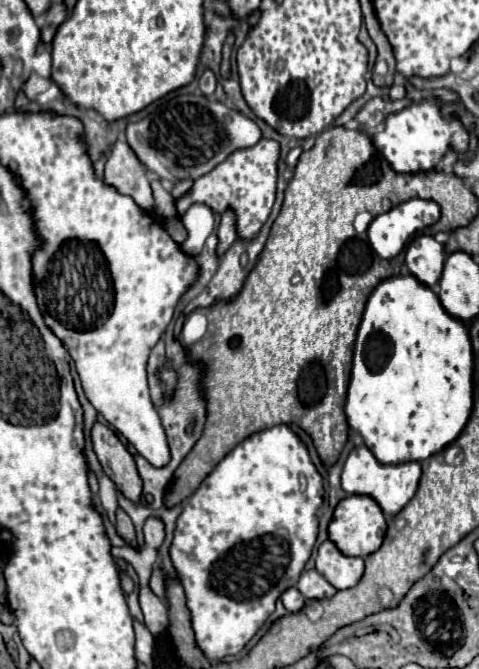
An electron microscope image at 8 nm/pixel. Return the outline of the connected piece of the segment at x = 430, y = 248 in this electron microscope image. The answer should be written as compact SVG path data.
M429 235L415 237L407 247L405 265L413 277L417 277L423 285L433 287L443 271L445 255L443 247Z

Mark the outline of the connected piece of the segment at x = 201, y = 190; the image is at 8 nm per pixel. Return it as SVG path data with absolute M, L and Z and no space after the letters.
M261 139L257 145L239 149L229 155L223 163L219 163L213 171L199 177L193 187L175 201L177 215L183 217L187 209L195 203L207 205L215 215L223 215L225 211L235 213L235 229L239 239L257 239L261 227L267 223L271 207L275 203L277 193L277 165L281 157L281 145L273 139Z

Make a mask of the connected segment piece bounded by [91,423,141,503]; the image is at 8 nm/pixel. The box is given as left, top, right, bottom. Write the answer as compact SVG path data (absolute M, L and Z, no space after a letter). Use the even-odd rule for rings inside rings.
M95 423L91 437L103 471L129 501L141 503L141 477L137 475L137 465L125 445L103 423Z

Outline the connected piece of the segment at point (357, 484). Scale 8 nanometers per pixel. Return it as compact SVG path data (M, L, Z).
M359 445L349 453L345 461L343 475L341 475L341 487L349 495L367 495L375 499L385 515L395 517L415 495L419 479L421 479L421 465L417 461L401 463L401 465L381 465L365 445Z

